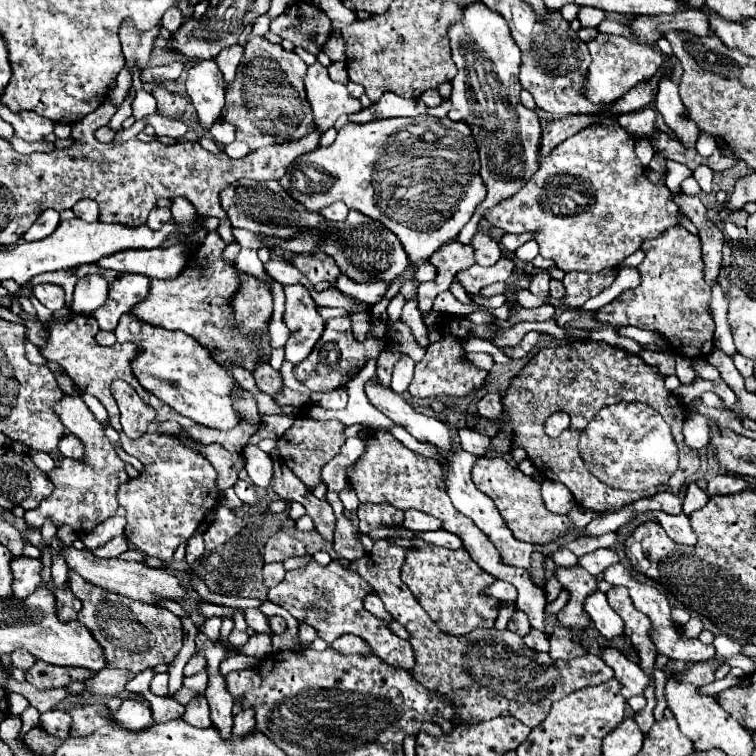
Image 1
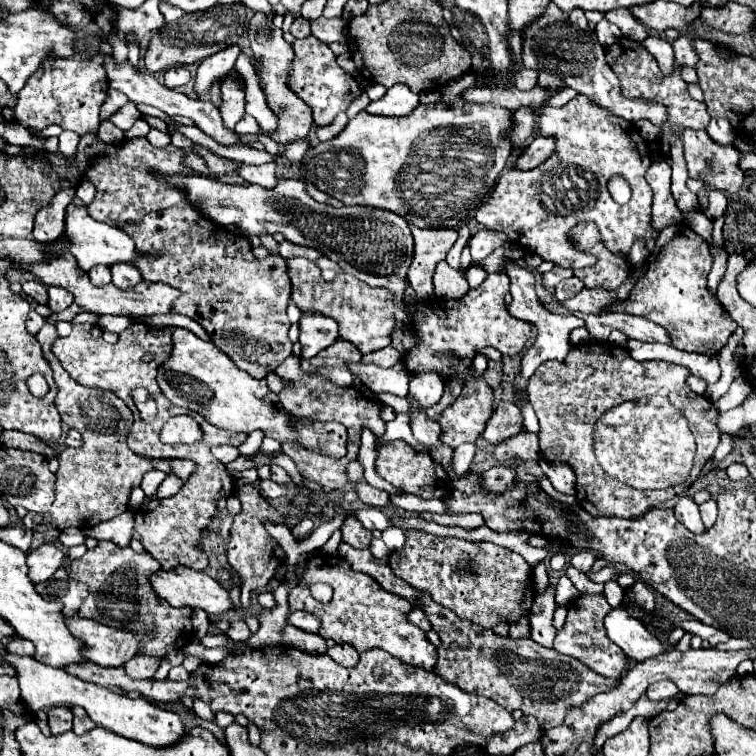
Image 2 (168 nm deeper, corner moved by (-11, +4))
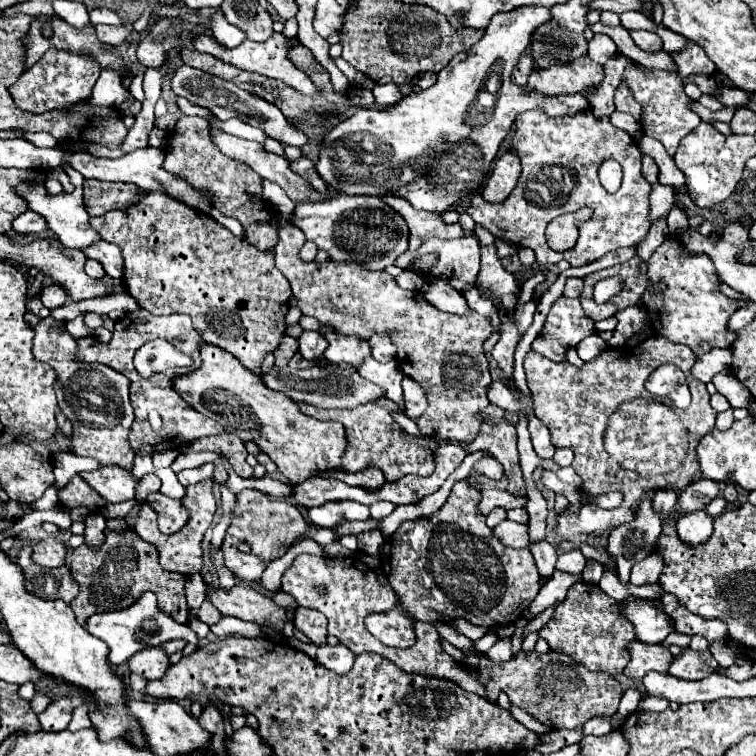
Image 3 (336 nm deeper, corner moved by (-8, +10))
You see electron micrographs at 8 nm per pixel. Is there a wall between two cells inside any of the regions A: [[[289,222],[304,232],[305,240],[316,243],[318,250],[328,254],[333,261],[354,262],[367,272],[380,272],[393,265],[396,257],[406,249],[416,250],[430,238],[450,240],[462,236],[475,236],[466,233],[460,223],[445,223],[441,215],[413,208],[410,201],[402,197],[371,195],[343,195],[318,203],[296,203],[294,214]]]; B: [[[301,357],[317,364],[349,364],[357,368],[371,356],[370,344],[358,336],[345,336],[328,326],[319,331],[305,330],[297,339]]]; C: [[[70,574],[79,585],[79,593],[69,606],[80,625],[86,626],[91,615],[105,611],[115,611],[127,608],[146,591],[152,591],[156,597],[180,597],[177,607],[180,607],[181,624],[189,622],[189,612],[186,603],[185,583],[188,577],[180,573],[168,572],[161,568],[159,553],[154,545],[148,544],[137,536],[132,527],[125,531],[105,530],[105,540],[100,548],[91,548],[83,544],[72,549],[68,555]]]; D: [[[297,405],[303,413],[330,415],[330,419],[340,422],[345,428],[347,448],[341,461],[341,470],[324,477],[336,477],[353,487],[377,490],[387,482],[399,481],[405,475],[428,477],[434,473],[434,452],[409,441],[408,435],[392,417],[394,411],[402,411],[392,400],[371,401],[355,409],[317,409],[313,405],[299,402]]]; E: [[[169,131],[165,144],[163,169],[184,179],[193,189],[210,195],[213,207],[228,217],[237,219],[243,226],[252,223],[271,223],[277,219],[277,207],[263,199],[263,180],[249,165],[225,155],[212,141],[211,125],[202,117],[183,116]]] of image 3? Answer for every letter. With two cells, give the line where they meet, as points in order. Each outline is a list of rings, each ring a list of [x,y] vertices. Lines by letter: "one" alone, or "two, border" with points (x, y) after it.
A: two, border (381, 196), (404, 219), (408, 227), (409, 247)
B: two, border (318, 332), (327, 343), (323, 352), (324, 362)
C: one
D: two, border (341, 470), (356, 471), (373, 465), (382, 473), (387, 481)
E: one

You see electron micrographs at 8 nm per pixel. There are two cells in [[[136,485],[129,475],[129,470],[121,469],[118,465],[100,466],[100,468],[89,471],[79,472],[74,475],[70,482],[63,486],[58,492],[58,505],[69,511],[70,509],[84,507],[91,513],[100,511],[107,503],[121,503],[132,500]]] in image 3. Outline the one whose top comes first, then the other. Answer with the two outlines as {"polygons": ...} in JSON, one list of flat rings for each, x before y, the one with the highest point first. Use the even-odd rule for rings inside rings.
{"polygons":[[[118,465,100,466,89,472,79,472,79,476,107,503,121,503,134,497,136,485,129,470,121,469]],[[79,474,74,475,70,482,58,492,58,505,69,511,70,509,84,507,91,513,100,511,107,505,106,500,96,493]]]}

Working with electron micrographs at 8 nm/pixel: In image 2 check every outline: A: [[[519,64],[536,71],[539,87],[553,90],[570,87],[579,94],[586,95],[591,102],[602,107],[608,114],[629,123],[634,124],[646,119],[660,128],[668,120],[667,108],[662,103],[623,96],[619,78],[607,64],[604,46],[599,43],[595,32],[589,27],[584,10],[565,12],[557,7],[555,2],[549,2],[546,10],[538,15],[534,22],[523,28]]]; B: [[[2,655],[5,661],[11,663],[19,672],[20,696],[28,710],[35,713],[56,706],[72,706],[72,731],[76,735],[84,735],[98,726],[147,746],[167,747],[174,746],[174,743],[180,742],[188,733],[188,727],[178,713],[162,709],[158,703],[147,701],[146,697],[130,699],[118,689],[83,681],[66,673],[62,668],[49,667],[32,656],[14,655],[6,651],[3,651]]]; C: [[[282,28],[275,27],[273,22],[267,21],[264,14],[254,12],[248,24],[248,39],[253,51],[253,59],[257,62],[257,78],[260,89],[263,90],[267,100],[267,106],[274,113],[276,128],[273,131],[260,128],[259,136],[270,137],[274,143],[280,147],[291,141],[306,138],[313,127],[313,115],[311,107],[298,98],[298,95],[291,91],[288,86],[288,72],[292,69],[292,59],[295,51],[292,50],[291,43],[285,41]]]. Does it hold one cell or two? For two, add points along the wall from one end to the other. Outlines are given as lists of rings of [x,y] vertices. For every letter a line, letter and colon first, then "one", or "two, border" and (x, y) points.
A: one
B: two, border (72, 706), (80, 706), (96, 725)
C: one

